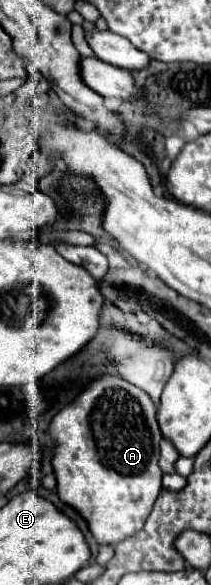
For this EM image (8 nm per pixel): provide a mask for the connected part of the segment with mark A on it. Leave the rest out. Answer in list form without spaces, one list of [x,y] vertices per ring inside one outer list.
[[[101,373],[93,377],[93,381],[89,381],[89,385],[85,385],[85,389],[51,419],[47,433],[55,441],[51,465],[57,477],[57,493],[61,501],[75,507],[87,519],[93,537],[101,545],[115,545],[117,541],[123,541],[143,529],[145,519],[161,491],[163,475],[157,465],[161,429],[151,397],[117,375]]]

